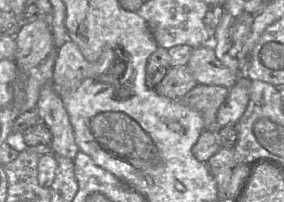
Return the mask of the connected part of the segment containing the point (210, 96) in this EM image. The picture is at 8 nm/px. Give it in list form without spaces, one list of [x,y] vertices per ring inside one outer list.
[[[197,84],[178,101],[202,115],[204,130],[218,132],[222,128],[217,123],[218,109],[228,93],[229,89],[223,86]]]

